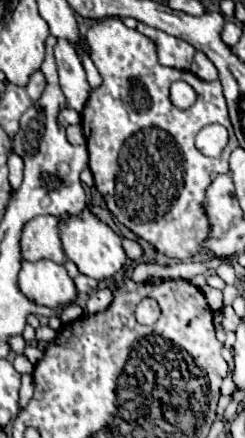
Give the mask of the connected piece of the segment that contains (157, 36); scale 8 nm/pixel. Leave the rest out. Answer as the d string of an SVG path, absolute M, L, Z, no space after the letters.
M138 23L138 31L152 39L152 43L158 49L158 61L166 67L174 67L180 71L190 71L190 63L194 57L194 47L178 37L172 37L160 29L148 27L144 23Z

